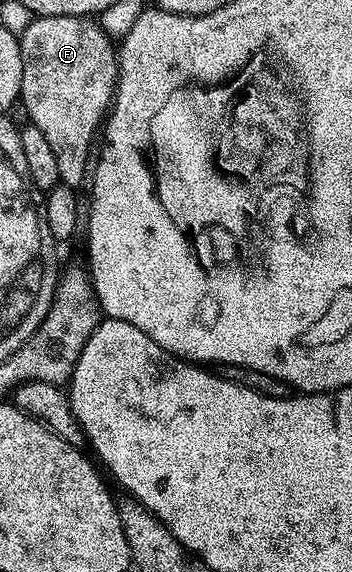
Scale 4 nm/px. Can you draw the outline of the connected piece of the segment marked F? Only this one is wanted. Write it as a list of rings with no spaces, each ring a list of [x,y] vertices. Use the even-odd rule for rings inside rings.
[[[40,16],[20,33],[22,57],[24,58],[24,78],[22,79],[21,107],[26,107],[26,120],[44,134],[48,147],[55,155],[59,167],[58,179],[72,189],[83,182],[90,168],[90,147],[94,144],[94,134],[99,133],[108,109],[116,95],[118,83],[118,53],[116,44],[106,37],[106,32],[93,19],[85,16]]]

